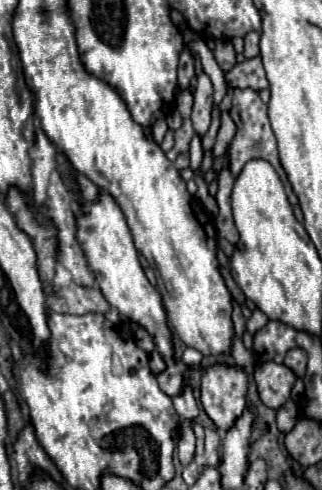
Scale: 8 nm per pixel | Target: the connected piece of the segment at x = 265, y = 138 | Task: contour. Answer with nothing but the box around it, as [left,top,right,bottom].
[229,89,297,205]

